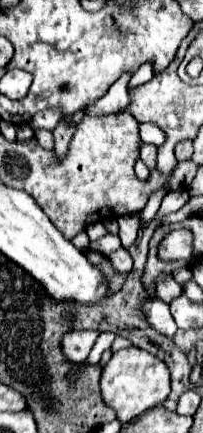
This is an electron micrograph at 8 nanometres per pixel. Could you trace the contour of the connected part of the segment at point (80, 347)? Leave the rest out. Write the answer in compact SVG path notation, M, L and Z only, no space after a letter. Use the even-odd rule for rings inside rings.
M69 331L69 333L65 333L61 339L61 349L63 349L65 359L69 363L85 361L97 335L99 335L97 331Z

